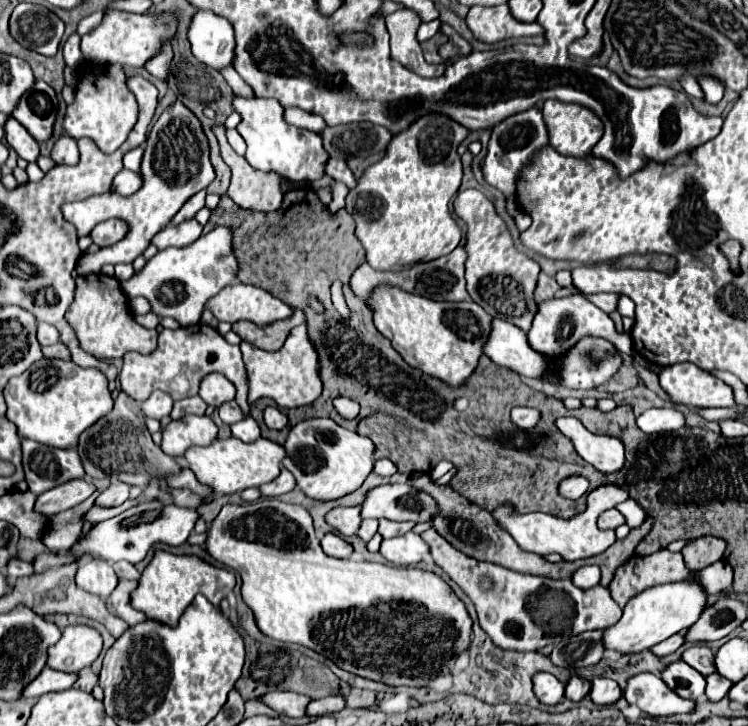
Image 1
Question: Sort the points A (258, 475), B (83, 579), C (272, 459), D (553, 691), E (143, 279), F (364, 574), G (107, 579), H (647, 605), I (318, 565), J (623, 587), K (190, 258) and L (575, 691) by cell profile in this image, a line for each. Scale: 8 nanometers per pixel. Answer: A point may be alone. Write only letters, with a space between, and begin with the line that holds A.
A C
B G
D
E K
F I
H
J
L

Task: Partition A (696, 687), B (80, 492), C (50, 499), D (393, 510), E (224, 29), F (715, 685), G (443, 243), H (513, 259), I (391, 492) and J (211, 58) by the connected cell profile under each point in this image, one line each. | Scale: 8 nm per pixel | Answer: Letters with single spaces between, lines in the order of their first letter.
A
B C
D I
E J
F
G
H

